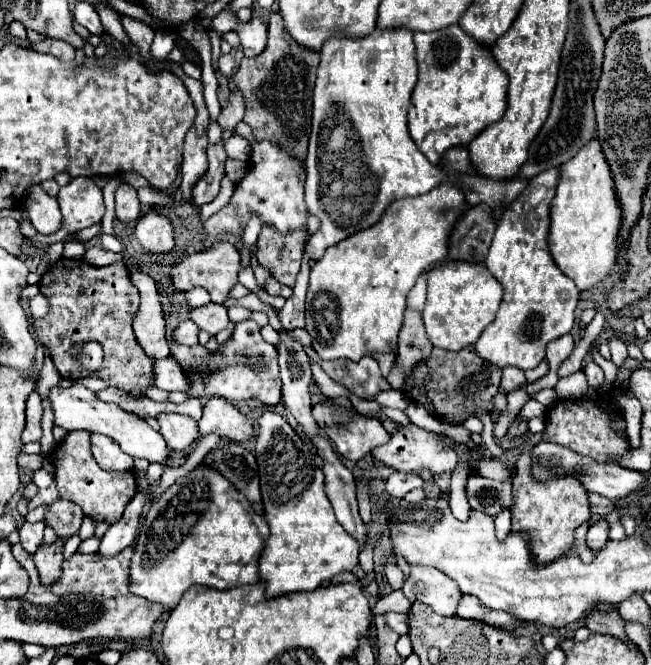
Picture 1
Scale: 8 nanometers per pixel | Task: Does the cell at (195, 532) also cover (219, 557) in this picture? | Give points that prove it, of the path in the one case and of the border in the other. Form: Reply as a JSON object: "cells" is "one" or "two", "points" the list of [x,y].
{"cells":"one","points":[[210,542]]}

